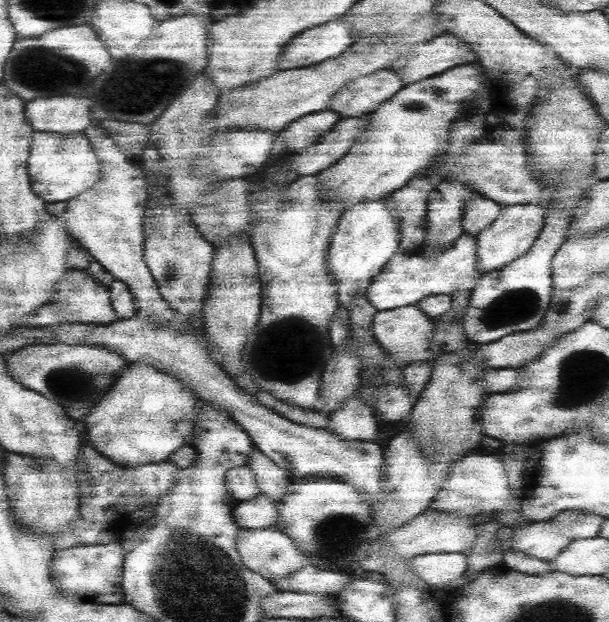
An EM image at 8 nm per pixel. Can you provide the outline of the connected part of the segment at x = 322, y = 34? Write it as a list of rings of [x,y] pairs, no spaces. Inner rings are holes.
[[[341,19],[318,25],[316,28],[306,29],[289,40],[287,46],[281,48],[281,54],[274,65],[275,70],[285,71],[293,68],[309,67],[329,60],[345,52],[346,46],[350,43],[350,31],[347,23]]]

